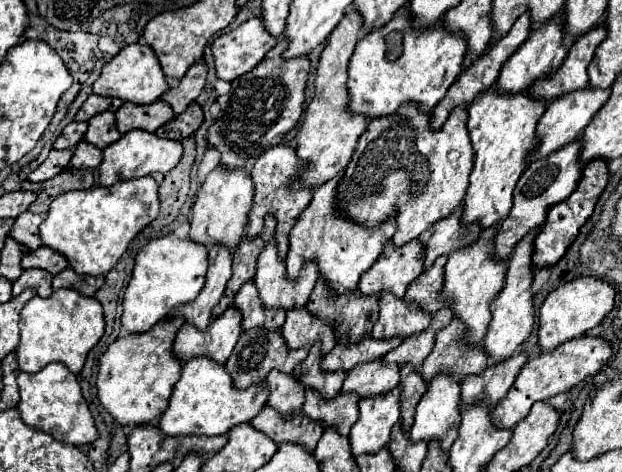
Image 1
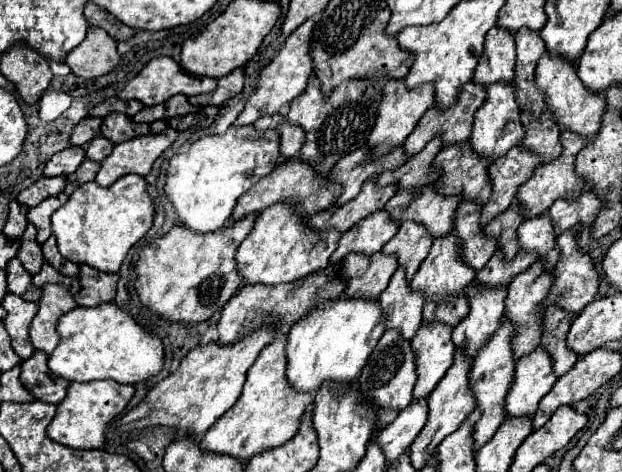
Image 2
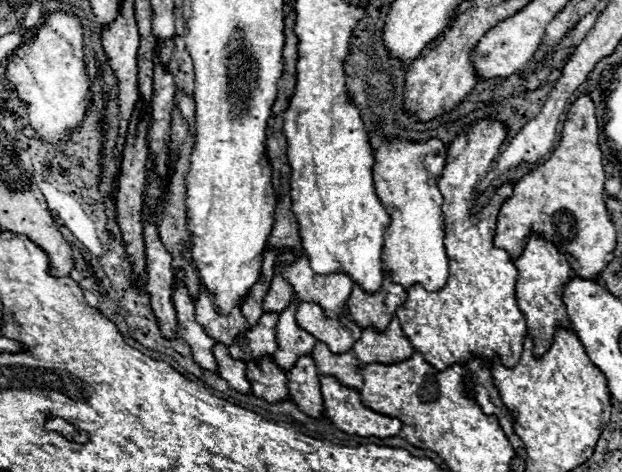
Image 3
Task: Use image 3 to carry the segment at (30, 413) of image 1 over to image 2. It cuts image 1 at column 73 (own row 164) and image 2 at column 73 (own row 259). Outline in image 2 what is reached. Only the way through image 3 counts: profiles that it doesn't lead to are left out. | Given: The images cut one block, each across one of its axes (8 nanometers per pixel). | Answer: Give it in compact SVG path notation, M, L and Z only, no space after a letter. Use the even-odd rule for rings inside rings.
M94 380L94 382L70 382L66 390L66 398L58 404L58 412L54 420L48 424L48 436L76 450L96 450L104 446L104 430L106 424L118 416L130 398L134 396L134 386L130 384L116 384L112 380Z

